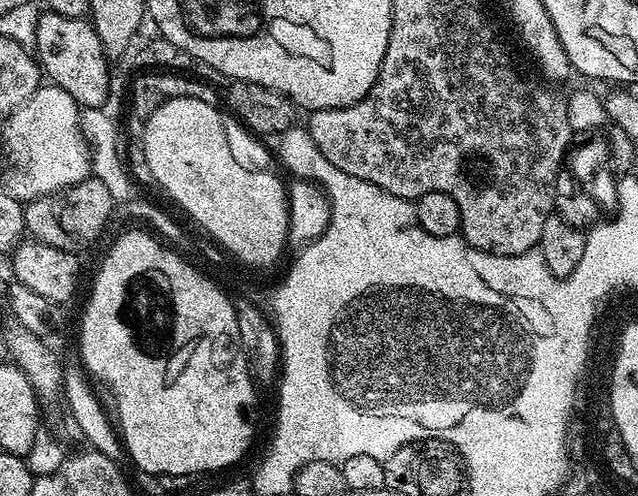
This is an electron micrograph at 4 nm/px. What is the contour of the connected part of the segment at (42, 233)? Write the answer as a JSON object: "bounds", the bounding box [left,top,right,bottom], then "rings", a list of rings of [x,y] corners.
{"bounds":[24,175,114,251],"rings":[[[90,175],[84,181],[73,185],[67,185],[53,193],[47,193],[36,197],[33,201],[24,205],[24,227],[25,230],[32,229],[39,240],[53,245],[56,249],[69,251],[81,251],[91,241],[100,237],[108,216],[112,213],[114,202],[110,191],[106,191],[106,183],[99,181],[95,175]]]}

